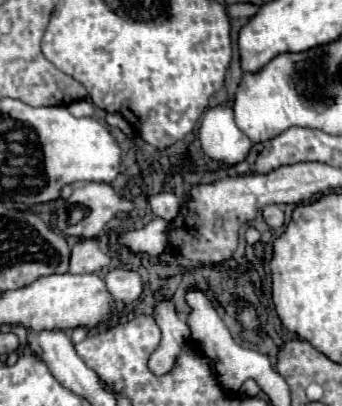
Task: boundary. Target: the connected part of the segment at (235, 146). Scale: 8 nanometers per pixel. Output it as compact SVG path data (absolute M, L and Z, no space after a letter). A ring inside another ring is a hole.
M232 101L210 107L202 119L198 139L202 151L222 163L240 163L250 153L252 141L236 127Z

